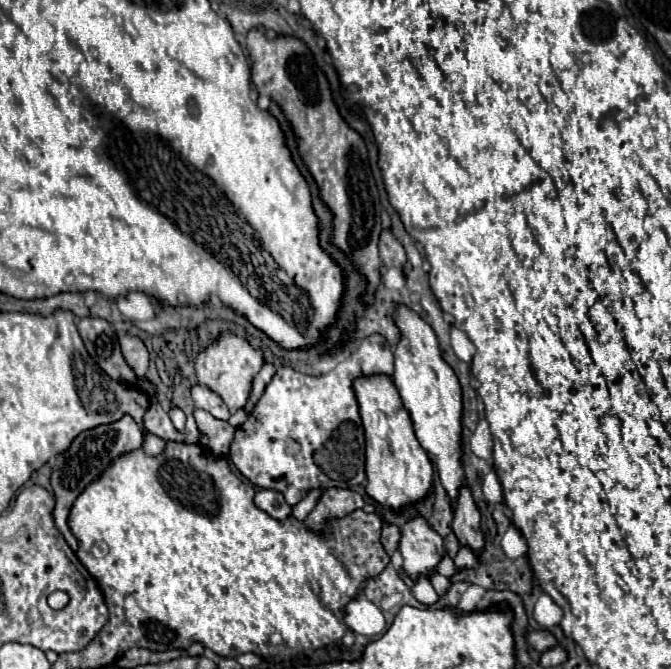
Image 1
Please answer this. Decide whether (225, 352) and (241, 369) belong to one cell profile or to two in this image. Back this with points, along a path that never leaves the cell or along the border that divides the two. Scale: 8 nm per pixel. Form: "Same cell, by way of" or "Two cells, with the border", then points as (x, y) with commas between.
Same cell, by way of (236, 361)

